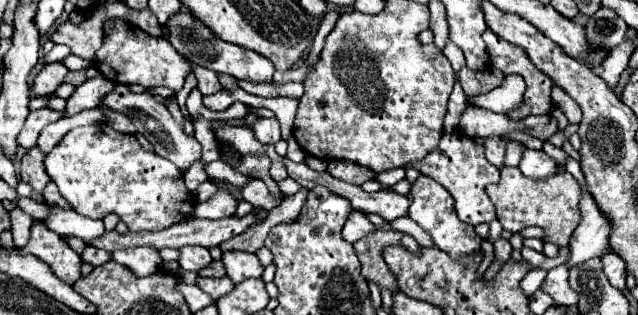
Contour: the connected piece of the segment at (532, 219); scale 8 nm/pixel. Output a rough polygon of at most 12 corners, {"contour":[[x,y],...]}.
{"contour":[[504,167],[486,193],[510,233],[536,225],[566,247],[582,187],[568,171],[534,181]]}

